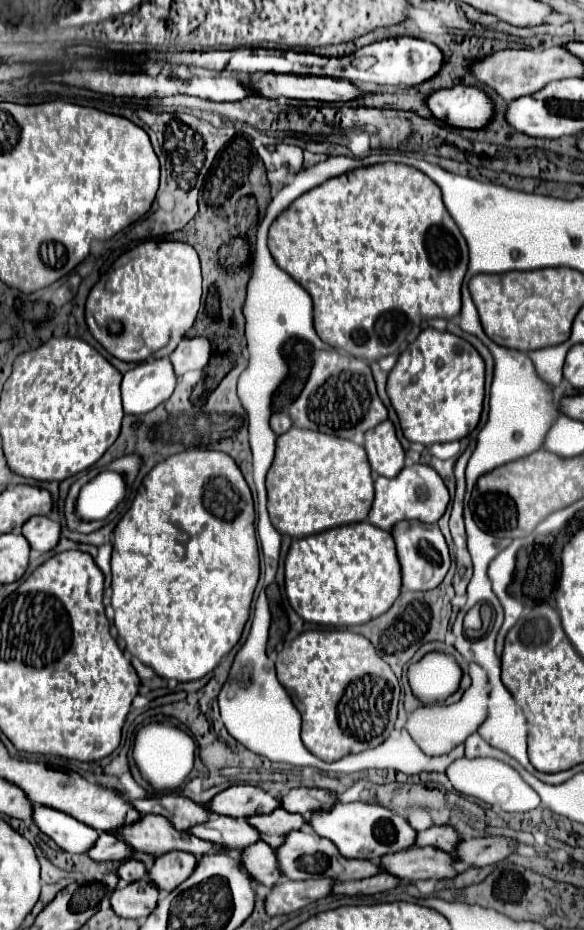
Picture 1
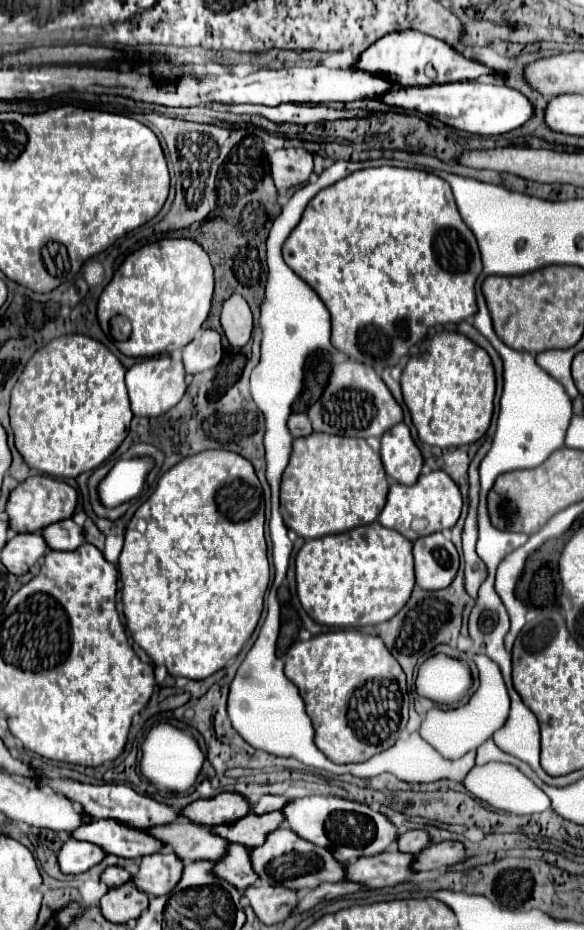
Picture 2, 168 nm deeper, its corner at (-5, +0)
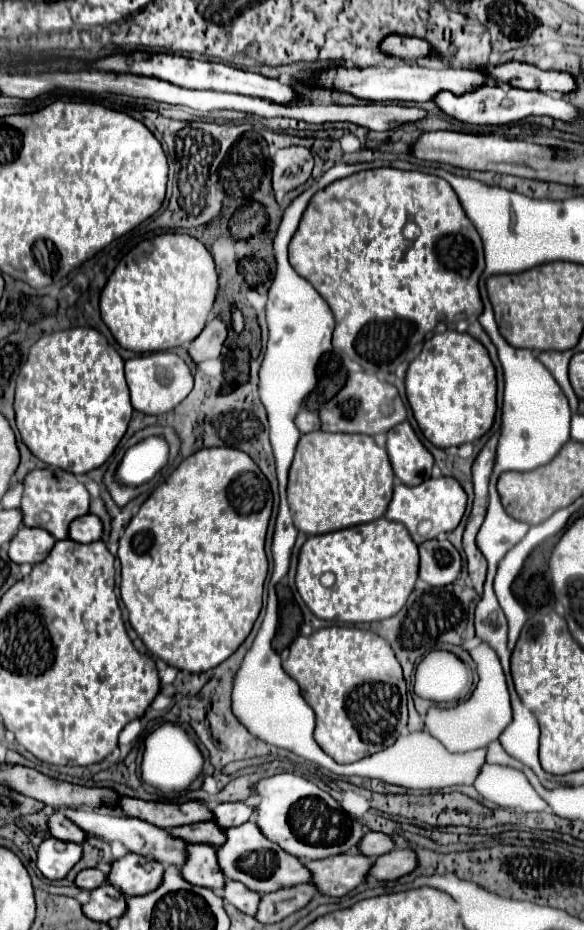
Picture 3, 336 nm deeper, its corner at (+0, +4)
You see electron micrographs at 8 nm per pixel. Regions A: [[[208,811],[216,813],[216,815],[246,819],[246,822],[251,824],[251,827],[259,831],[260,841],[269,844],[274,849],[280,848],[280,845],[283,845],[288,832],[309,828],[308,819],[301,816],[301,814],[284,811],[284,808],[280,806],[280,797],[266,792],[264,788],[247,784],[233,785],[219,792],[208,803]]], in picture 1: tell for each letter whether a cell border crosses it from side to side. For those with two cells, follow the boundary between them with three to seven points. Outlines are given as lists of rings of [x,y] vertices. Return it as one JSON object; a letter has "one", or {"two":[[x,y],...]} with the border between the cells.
{"A":{"two":[[282,807],[277,807],[268,813],[251,815],[246,819]]}}

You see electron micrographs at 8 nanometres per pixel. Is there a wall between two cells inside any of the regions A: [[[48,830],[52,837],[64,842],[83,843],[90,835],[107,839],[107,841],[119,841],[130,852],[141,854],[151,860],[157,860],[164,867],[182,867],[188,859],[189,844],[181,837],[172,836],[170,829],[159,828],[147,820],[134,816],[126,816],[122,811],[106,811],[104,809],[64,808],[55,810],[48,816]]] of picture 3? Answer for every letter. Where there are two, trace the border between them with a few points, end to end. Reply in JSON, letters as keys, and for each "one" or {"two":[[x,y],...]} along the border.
{"A":{"two":[[62,809],[61,812],[72,823],[75,823],[90,834]]}}

